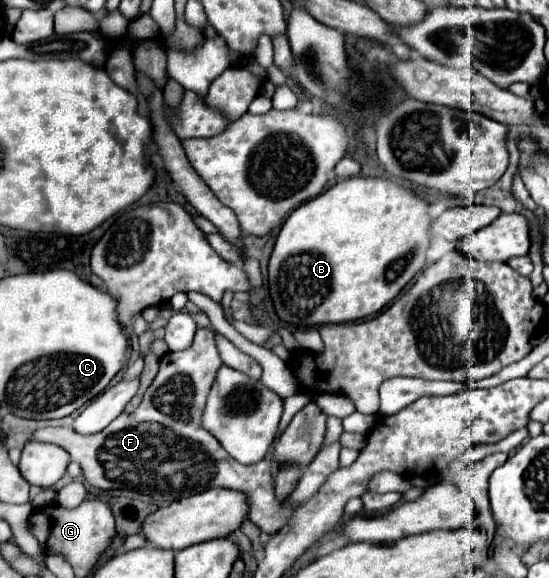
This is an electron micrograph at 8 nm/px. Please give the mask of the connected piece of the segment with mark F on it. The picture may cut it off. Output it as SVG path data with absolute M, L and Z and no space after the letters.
M198 330L190 348L168 352L160 358L160 372L132 414L122 412L96 436L80 436L72 428L40 428L34 432L32 440L52 442L68 450L70 460L82 466L86 482L98 490L126 488L146 494L160 504L170 504L174 500L206 492L208 488L244 492L248 504L248 520L254 522L260 530L274 534L288 522L292 510L314 496L326 476L338 468L338 454L342 446L336 442L328 444L328 448L322 448L306 466L304 476L298 480L292 496L284 504L278 504L274 496L270 460L262 460L250 466L238 464L202 426L204 404L220 366L222 358L216 348L216 332Z

